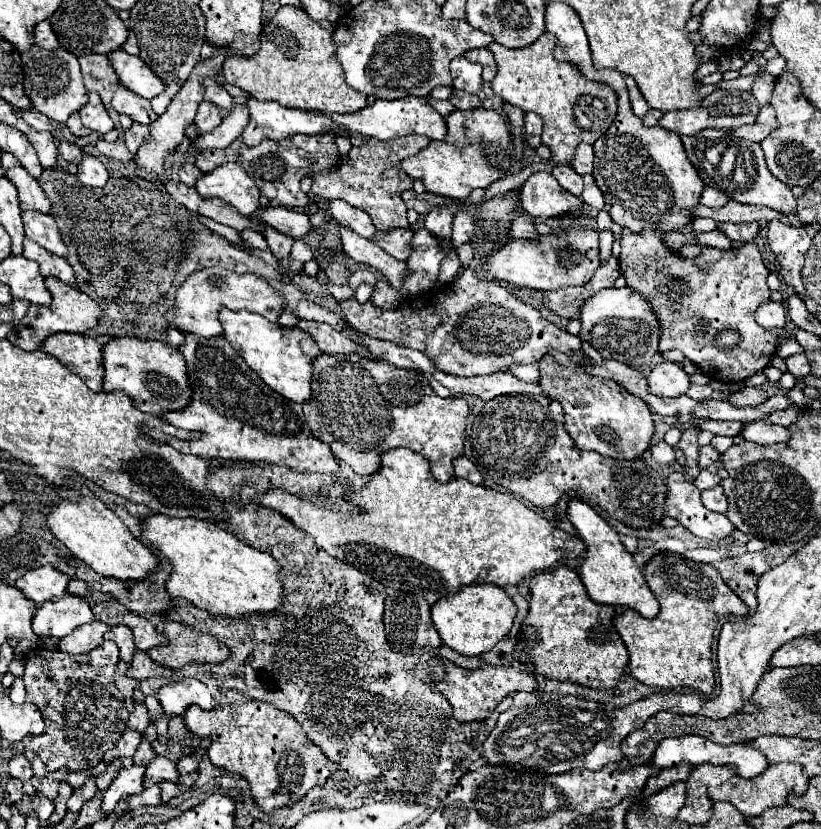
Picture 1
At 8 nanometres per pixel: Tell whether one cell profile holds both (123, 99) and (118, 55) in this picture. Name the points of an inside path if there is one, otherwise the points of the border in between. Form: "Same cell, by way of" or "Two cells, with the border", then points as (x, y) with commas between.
Two cells, with the border (119, 84), (127, 87), (132, 93), (150, 100)

